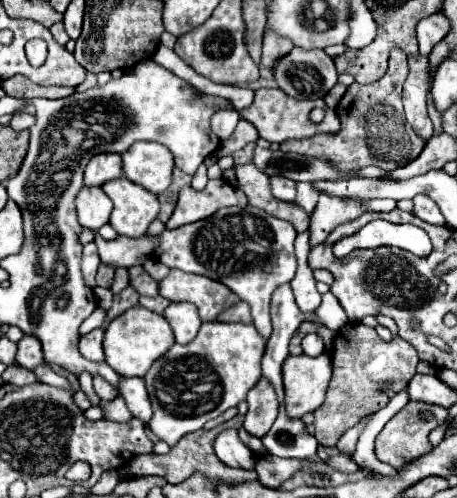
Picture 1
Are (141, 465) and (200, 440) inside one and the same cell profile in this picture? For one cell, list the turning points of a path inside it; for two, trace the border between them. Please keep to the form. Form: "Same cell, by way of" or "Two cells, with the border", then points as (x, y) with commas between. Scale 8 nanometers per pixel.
Same cell, by way of (164, 459), (176, 450)

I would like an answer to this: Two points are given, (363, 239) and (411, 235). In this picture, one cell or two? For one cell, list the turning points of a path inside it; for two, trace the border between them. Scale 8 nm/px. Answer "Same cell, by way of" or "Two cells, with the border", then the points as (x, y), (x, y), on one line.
Same cell, by way of (387, 233)

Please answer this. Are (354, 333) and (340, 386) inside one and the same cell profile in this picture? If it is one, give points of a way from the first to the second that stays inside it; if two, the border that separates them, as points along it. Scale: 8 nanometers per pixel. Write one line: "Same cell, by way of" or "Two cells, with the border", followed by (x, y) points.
Same cell, by way of (351, 362)

